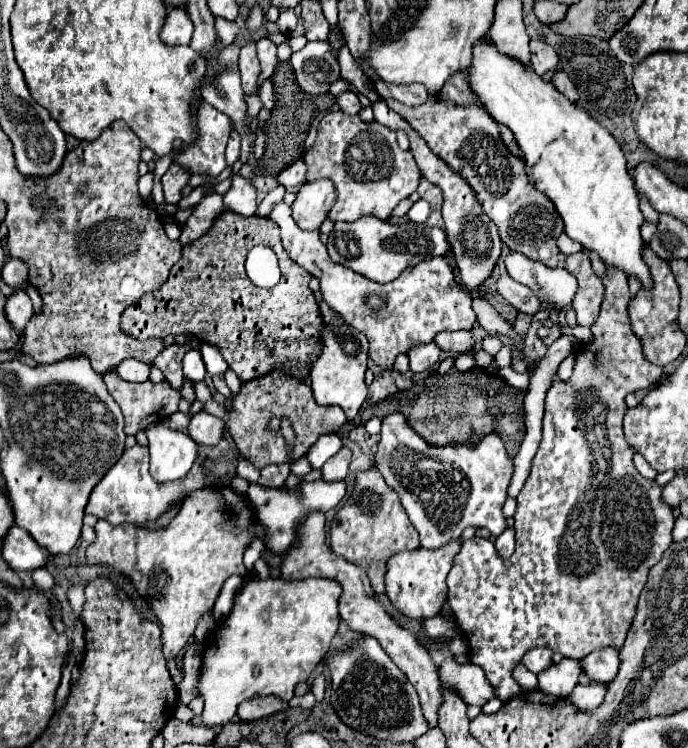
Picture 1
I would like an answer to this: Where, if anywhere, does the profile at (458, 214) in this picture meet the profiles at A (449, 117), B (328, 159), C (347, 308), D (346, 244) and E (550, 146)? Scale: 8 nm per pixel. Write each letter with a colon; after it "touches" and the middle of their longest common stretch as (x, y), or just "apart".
A: touches (449, 167)
B: touches (415, 162)
C: touches (458, 280)
D: touches (447, 241)
E: apart

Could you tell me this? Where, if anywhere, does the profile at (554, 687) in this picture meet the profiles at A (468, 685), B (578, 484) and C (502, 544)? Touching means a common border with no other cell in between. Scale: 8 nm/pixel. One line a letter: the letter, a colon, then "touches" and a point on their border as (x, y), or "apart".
A: apart
B: touches (572, 657)
C: apart

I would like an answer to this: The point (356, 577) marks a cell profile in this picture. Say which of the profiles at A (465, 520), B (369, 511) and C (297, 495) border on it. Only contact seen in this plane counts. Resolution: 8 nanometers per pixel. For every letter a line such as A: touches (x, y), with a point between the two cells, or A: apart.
A: apart
B: touches (352, 564)
C: touches (298, 525)

